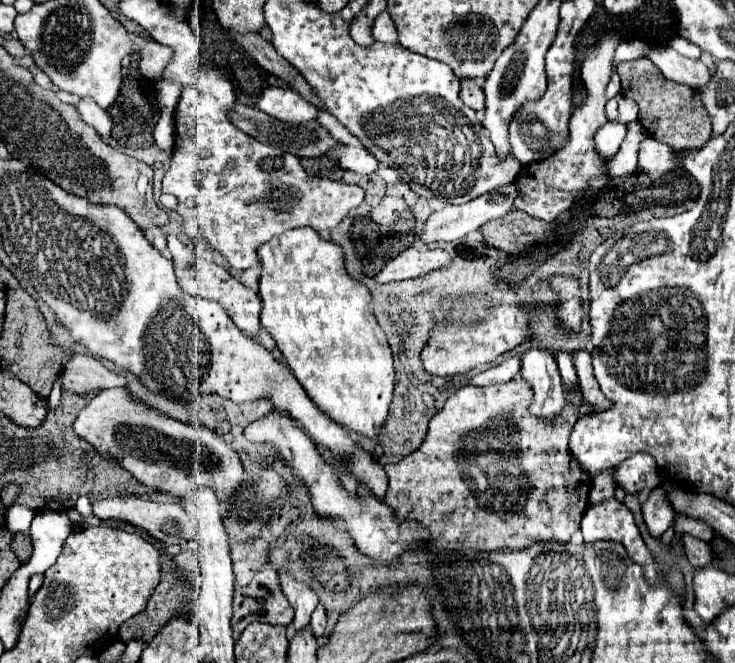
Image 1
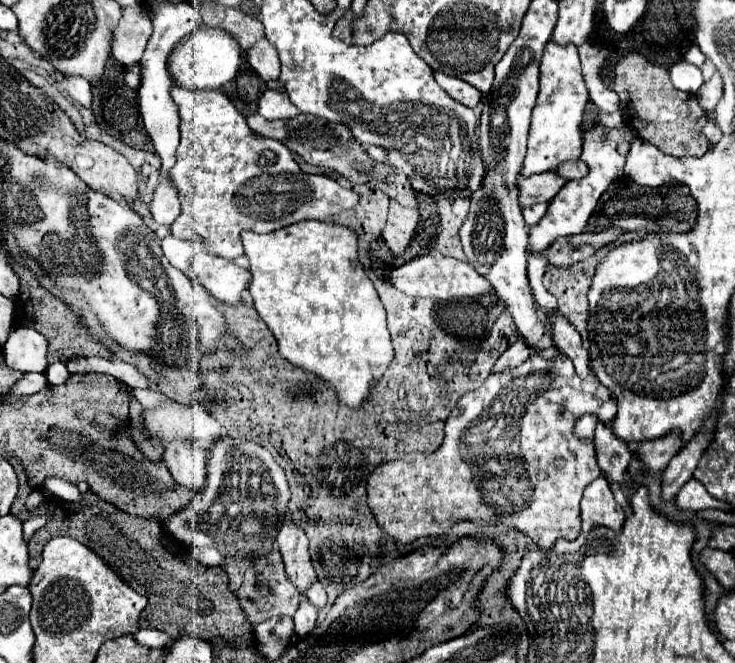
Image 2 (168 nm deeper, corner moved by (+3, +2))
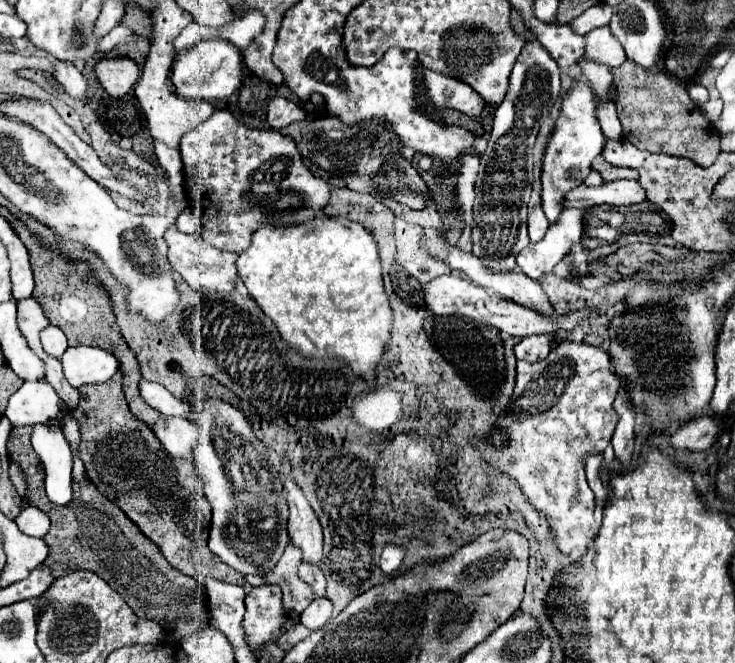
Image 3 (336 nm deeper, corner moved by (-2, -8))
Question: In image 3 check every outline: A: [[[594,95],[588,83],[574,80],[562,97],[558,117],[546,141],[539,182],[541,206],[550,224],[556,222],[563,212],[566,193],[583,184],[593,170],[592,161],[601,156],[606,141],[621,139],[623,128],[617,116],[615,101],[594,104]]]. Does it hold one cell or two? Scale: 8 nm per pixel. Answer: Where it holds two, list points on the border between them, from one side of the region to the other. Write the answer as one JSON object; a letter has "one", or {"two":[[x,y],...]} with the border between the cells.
{"A":{"two":[[596,104],[597,122],[602,134],[607,139]]}}

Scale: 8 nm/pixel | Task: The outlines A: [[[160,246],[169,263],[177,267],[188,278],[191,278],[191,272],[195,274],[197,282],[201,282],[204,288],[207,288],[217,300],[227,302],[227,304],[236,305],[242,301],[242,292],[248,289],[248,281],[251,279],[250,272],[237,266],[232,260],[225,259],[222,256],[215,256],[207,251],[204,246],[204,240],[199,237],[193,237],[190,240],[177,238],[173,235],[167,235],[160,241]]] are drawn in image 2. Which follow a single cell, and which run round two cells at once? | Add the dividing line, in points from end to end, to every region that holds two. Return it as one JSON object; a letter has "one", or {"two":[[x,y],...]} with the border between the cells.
{"A":"one"}

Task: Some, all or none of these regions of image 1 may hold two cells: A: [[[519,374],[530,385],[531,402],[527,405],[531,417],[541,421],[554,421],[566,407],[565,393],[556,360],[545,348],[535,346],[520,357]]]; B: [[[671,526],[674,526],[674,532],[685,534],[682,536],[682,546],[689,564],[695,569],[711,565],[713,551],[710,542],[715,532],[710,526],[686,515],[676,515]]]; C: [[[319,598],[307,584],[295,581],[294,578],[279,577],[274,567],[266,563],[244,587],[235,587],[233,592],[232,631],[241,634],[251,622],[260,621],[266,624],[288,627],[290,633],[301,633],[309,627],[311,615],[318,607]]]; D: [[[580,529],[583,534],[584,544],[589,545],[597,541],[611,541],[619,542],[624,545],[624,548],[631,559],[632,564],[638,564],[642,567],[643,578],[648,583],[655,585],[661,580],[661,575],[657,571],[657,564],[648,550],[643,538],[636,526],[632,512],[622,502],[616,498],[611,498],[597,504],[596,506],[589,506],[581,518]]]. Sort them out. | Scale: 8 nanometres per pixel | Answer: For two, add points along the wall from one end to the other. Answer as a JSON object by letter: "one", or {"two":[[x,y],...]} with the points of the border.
{"A":"one","B":{"two":[[685,535],[688,533],[709,543]]},"C":{"two":[[279,577],[281,592],[293,610],[293,616],[288,626]]},"D":"one"}

